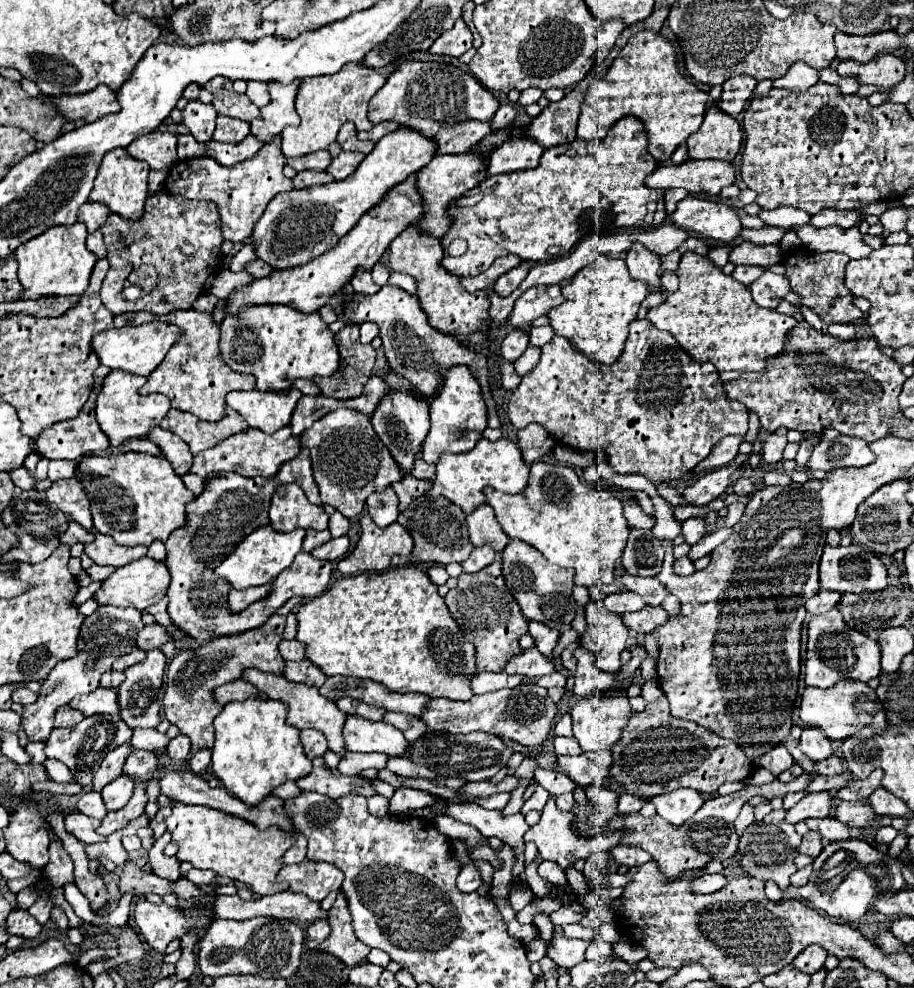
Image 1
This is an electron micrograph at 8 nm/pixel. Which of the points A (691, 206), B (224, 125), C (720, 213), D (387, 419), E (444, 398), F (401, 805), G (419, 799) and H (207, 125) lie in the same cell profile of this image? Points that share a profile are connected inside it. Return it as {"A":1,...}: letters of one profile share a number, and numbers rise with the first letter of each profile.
{"A":1,"B":2,"C":1,"D":3,"E":4,"F":5,"G":5,"H":6}

